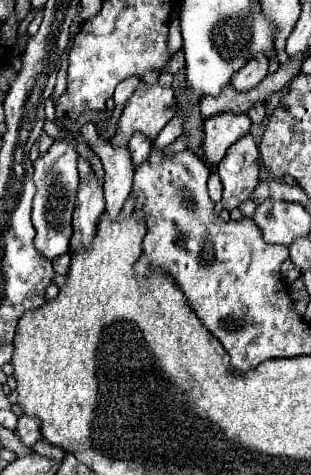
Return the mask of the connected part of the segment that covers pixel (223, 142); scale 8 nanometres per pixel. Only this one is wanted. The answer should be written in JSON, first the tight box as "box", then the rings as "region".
{"box":[203,115,251,167],"region":[[[215,115],[215,119],[207,119],[203,125],[203,161],[209,167],[215,167],[225,151],[251,129],[251,121],[247,115]]]}

